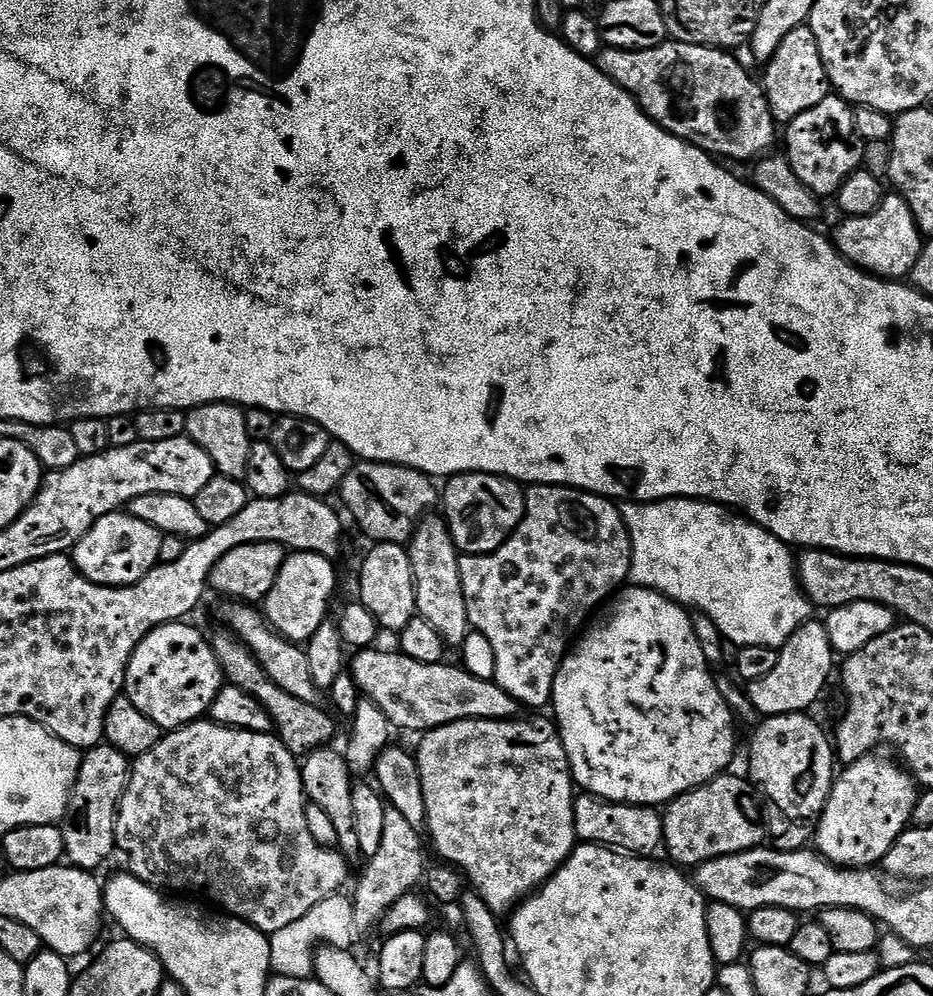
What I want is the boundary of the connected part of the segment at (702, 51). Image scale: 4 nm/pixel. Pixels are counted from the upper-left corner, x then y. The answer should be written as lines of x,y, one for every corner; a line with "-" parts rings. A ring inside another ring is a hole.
665,42
653,49
624,49
603,47
598,67
620,88
636,99
640,108
659,128
682,138
687,144
701,148
713,158
729,156
732,160
755,161
765,155
776,140
778,125
764,97
763,87
735,60
731,51
693,44

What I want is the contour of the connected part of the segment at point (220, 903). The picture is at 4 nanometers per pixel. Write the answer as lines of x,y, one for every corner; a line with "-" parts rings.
201,718
195,724
186,724
161,735
158,746
154,750
146,750
146,754
135,757
132,774
124,796
120,799
120,812
116,815
116,847
128,859
127,871
146,882
152,888
161,890
168,888
189,888
192,892
201,892
205,901
213,900
217,909
229,916
236,916
265,934
274,933
290,922
297,922
323,899
337,895
340,888
348,880
348,864
343,852
336,848
323,848
314,842
314,834
310,834
310,826
306,826
306,797
300,764
297,757
275,735
266,732
247,732
241,728
227,728
224,724
214,724
211,719

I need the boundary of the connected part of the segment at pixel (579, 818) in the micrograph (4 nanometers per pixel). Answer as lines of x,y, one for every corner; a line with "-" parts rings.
580,794
574,806
574,826
577,841
585,844
602,844
617,852
634,856
651,857
661,851
664,842
664,818
656,808
641,804
615,804
597,796

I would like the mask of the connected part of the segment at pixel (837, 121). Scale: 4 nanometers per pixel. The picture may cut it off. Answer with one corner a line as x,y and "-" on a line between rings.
829,94
818,106
798,114
786,125
788,149
786,155
794,174
810,191
821,198
835,197
850,174
861,171
864,162
864,141
854,126
854,108
840,96

